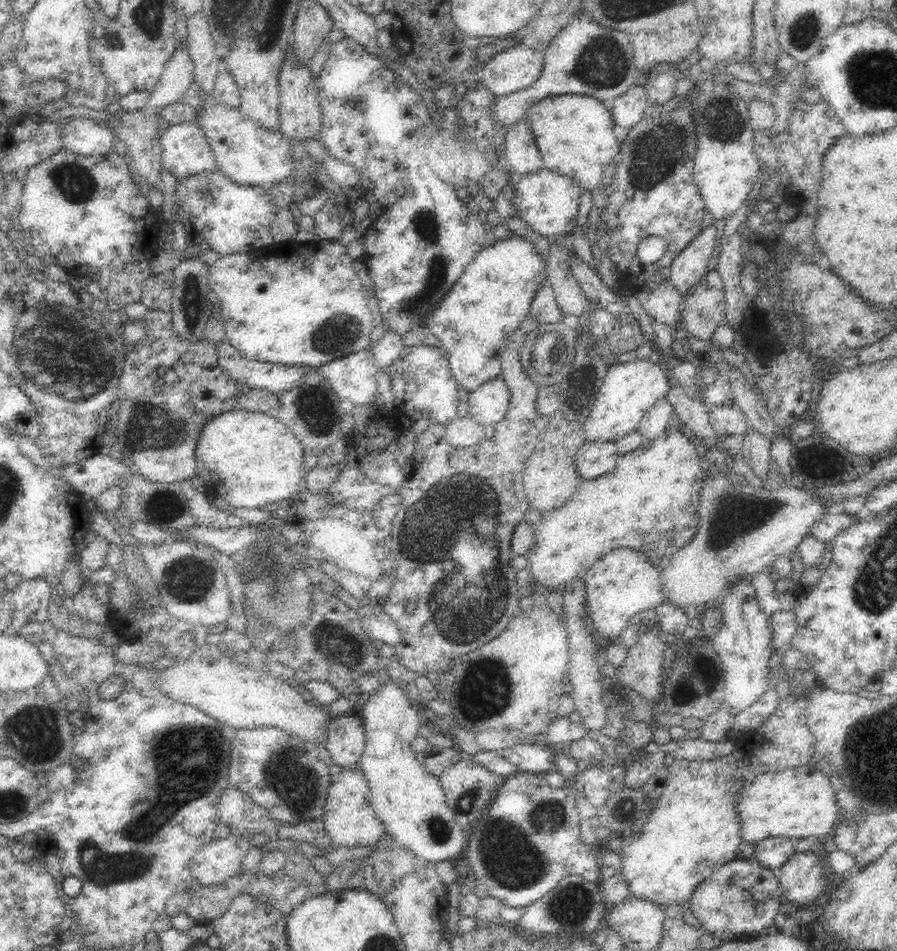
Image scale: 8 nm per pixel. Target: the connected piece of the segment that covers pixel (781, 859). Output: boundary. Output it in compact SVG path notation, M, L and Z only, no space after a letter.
M770 837L754 844L754 858L766 868L778 871L801 847L802 844L797 839Z

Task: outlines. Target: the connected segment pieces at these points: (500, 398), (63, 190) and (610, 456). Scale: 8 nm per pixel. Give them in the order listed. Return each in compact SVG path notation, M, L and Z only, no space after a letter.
M503 376L488 380L470 393L469 410L466 416L480 424L496 424L507 413L510 402L510 389Z
M62 148L50 158L20 173L25 178L24 192L22 200L16 200L13 205L20 212L20 226L24 230L24 236L30 240L26 252L30 250L32 256L60 264L70 274L90 276L108 290L112 300L126 307L141 302L142 284L146 278L155 274L150 270L150 258L158 253L158 227L170 226L169 222L150 220L154 218L154 210L150 208L154 200L146 199L132 181L129 168L133 163L133 156L122 148L112 150L104 156L84 156Z
M585 441L578 449L576 467L582 480L592 480L610 472L619 458L613 442Z

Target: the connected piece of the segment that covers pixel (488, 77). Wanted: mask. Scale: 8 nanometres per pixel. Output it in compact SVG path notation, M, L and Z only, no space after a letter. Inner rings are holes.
M518 43L495 54L481 69L479 79L499 97L528 88L543 68L543 51Z

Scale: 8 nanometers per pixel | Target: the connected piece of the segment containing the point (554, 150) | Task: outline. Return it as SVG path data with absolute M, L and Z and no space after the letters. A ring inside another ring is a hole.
M556 95L536 101L525 112L543 158L543 167L576 180L585 195L607 181L606 168L619 158L622 136L619 131L612 132L610 110L610 106L604 106L593 96Z

